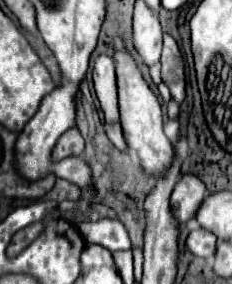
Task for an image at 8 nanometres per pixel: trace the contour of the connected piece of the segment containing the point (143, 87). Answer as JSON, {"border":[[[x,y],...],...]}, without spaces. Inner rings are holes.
{"border":[[[115,48],[115,66],[117,66],[117,86],[119,86],[119,110],[121,110],[121,126],[123,136],[131,148],[139,152],[141,164],[147,174],[161,176],[163,170],[171,164],[171,152],[173,146],[169,138],[163,132],[163,112],[161,102],[157,94],[151,90],[151,86],[145,82],[143,74],[139,72],[139,66],[135,58],[125,48]]]}

